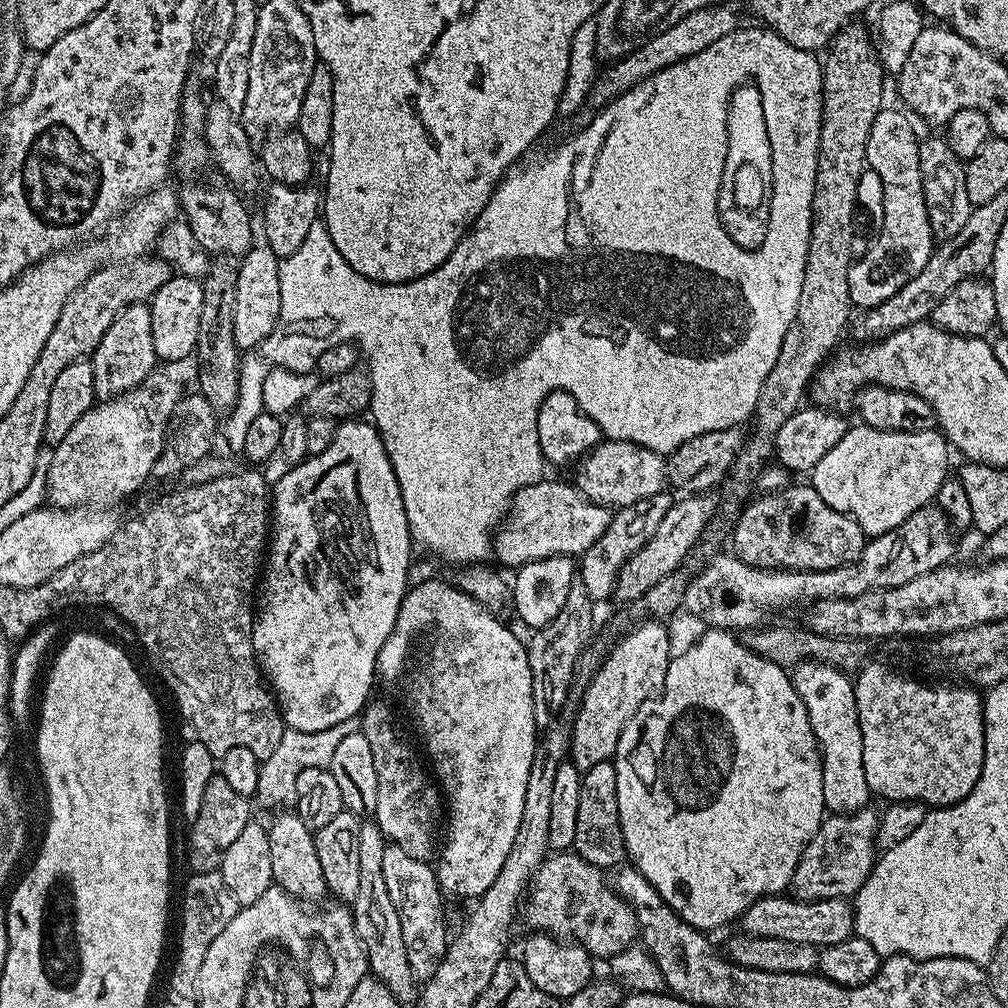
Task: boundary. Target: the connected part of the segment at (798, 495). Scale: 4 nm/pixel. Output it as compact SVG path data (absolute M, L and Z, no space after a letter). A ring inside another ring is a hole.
M792 487L769 491L745 506L732 532L734 555L755 568L793 572L825 572L855 564L866 543L864 531L848 516L826 506L812 487Z

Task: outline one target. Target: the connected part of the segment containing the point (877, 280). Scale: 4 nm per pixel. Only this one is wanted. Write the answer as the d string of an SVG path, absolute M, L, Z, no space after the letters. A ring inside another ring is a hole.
M881 108L878 118L874 118L874 126L870 128L867 167L871 171L873 168L880 179L880 192L884 195L884 229L877 234L868 253L861 260L859 257L848 272L850 298L860 310L878 306L886 302L890 294L898 294L898 290L902 290L902 286L906 286L906 282L926 266L934 247L918 166L920 140L912 129L913 121L897 108Z

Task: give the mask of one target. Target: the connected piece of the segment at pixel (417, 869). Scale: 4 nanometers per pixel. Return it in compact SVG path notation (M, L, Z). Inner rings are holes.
M388 842L384 846L382 871L386 878L386 890L394 901L402 922L402 942L406 942L406 959L417 981L426 982L438 970L442 958L448 953L450 931L444 921L444 900L440 881L436 878L435 867L431 863L410 858L402 846Z

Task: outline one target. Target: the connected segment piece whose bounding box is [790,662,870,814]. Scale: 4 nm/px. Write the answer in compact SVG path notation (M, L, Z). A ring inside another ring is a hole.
M809 662L791 669L792 685L798 690L798 698L802 698L802 706L806 706L806 714L810 718L810 726L814 730L814 738L820 747L822 762L822 798L825 809L829 813L857 812L859 808L867 808L870 804L870 793L866 782L866 766L862 766L862 730L858 722L858 706L856 690L849 673L842 672L833 664Z

